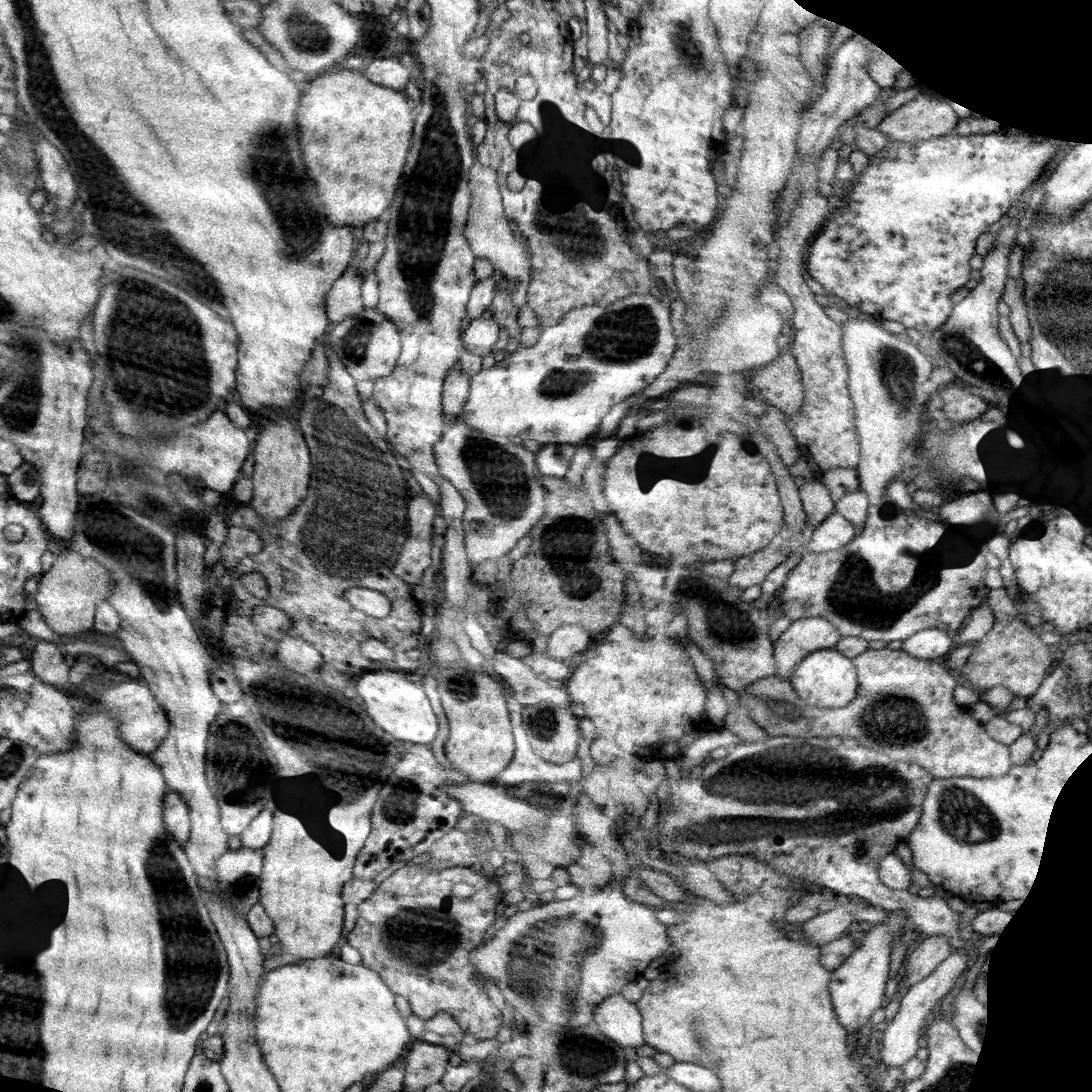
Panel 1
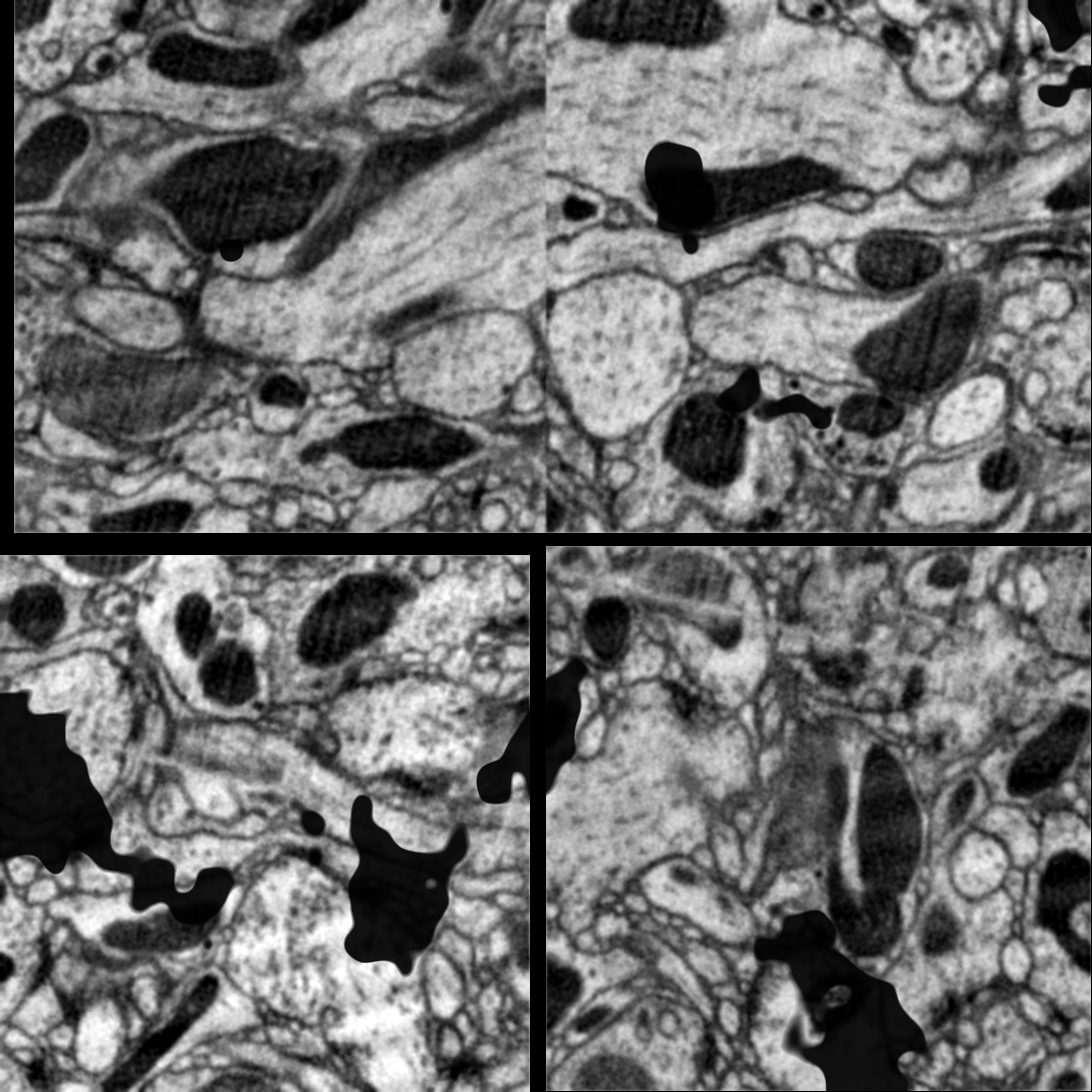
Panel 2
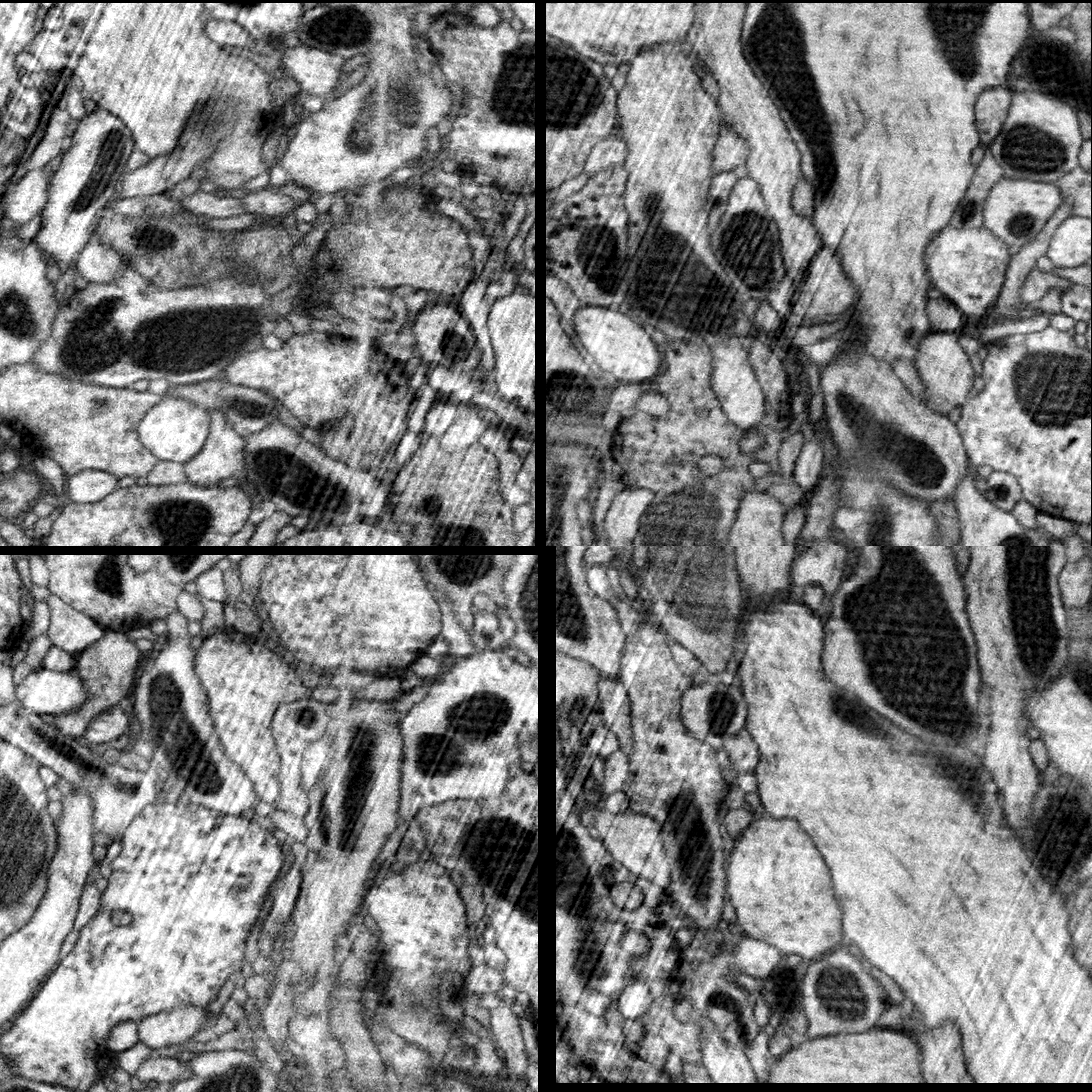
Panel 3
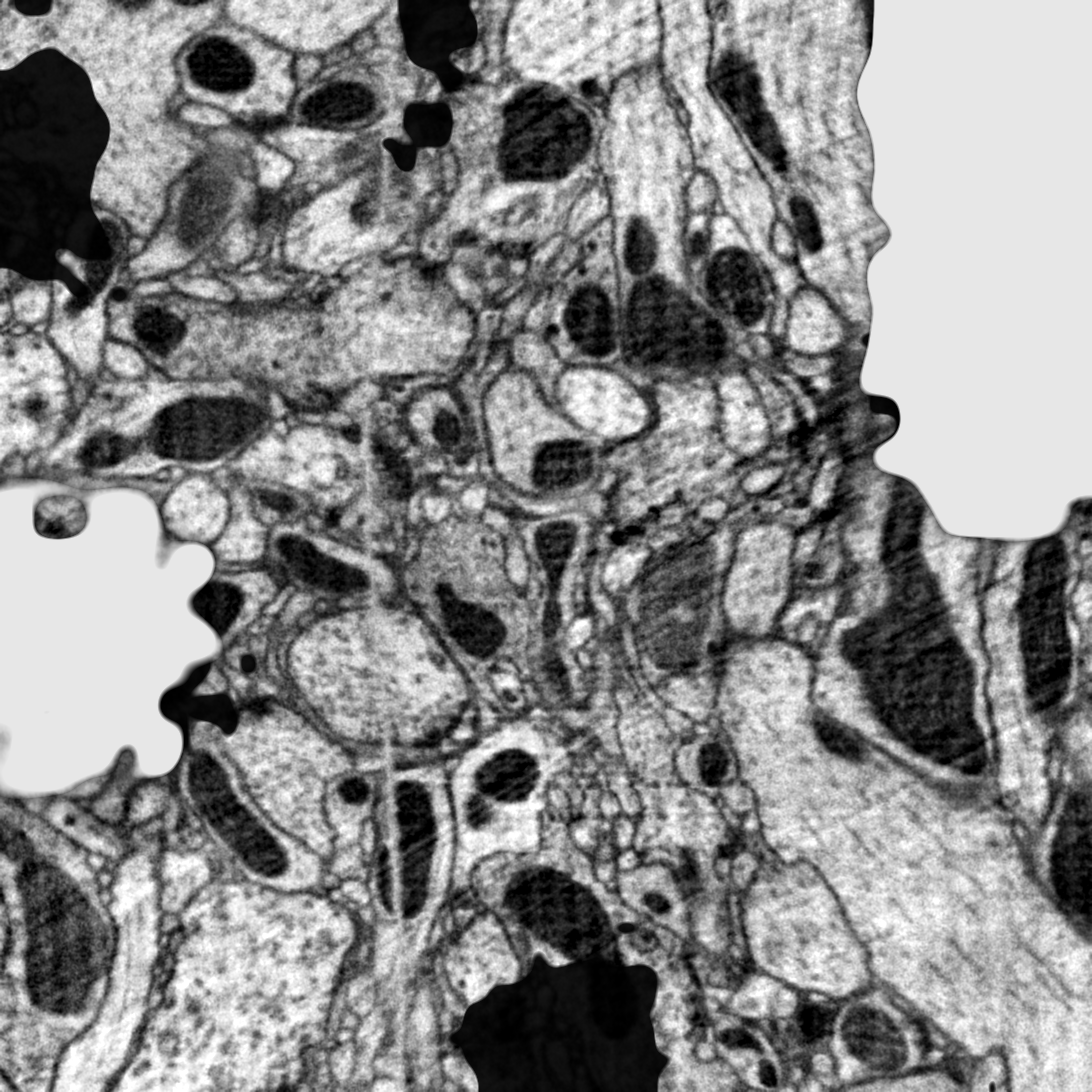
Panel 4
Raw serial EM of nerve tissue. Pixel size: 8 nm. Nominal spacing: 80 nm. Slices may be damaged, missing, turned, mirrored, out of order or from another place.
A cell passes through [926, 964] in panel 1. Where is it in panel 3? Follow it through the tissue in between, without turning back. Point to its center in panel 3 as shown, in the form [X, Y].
[26, 199]

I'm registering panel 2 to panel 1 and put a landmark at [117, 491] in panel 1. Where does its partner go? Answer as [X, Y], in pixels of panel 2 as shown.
[94, 154]

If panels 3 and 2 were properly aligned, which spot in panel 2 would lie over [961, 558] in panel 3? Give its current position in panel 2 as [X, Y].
[173, 125]

